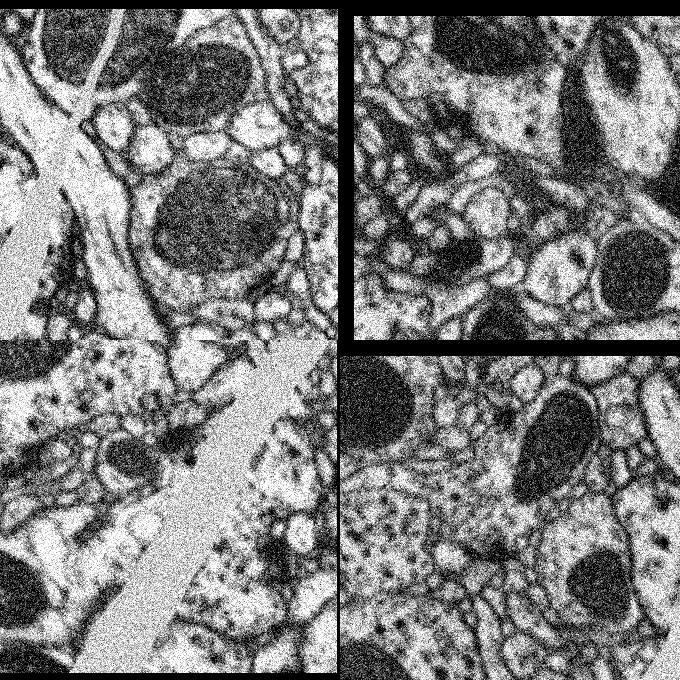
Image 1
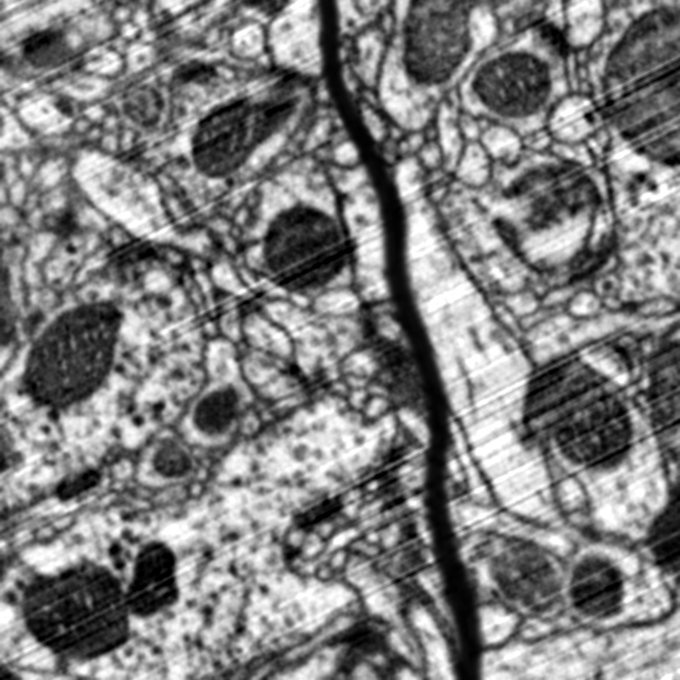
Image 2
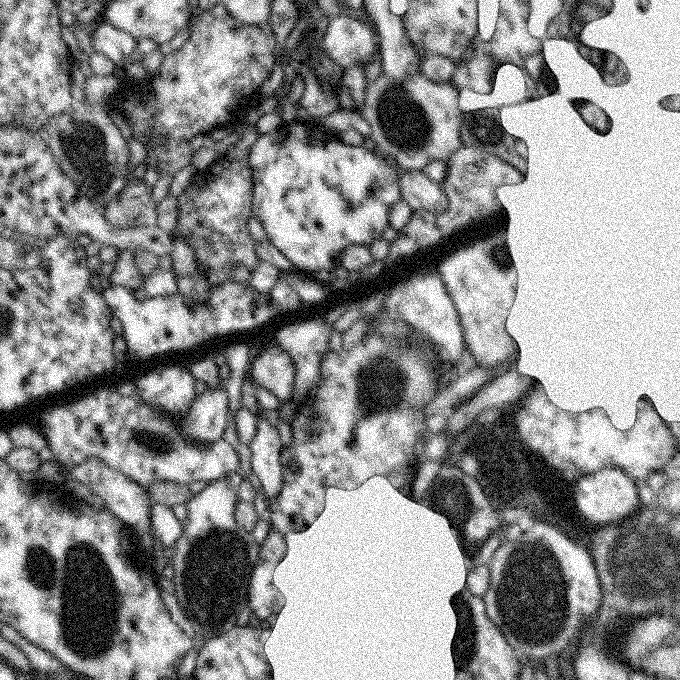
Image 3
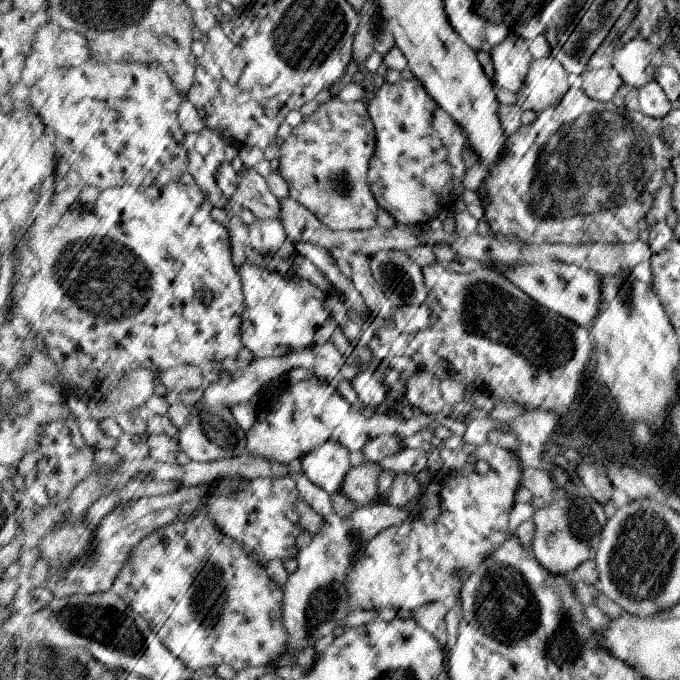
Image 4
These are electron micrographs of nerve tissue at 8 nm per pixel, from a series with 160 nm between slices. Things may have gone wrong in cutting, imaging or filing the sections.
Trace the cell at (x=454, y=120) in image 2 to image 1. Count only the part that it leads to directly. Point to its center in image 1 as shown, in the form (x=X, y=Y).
(x=114, y=124)

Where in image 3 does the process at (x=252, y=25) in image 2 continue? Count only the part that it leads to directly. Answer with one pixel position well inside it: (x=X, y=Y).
(x=156, y=9)

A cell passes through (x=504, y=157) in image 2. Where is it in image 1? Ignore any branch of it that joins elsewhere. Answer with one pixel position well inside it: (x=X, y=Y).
(x=208, y=147)

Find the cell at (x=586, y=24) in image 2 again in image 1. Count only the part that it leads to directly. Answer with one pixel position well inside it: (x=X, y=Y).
(x=283, y=24)

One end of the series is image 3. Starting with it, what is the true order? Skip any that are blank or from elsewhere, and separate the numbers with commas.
3, 4, 1, 2

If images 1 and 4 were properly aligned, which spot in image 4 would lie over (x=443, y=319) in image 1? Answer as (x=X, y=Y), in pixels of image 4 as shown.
(x=459, y=591)

